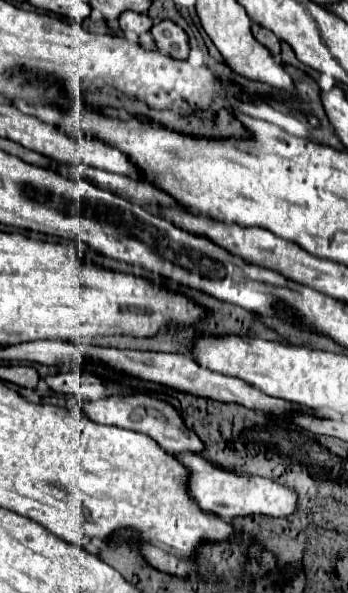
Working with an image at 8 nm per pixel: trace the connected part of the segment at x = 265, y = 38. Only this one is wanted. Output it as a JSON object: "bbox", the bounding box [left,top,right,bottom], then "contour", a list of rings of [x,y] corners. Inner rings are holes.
{"bbox":[251,23,281,57],"contour":[[[253,23],[253,25],[251,25],[251,31],[253,31],[253,37],[255,37],[263,47],[267,47],[275,57],[281,53],[281,41],[279,41],[269,29],[263,29],[261,25]]]}

